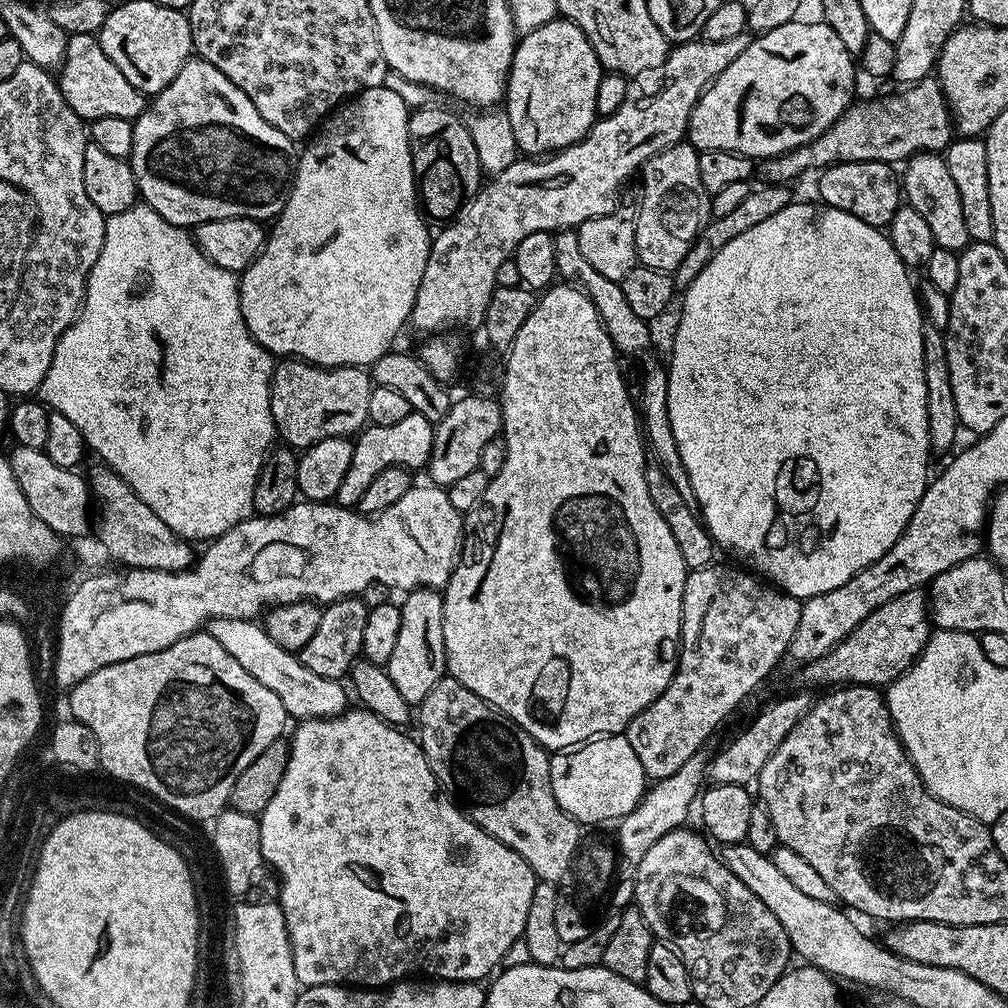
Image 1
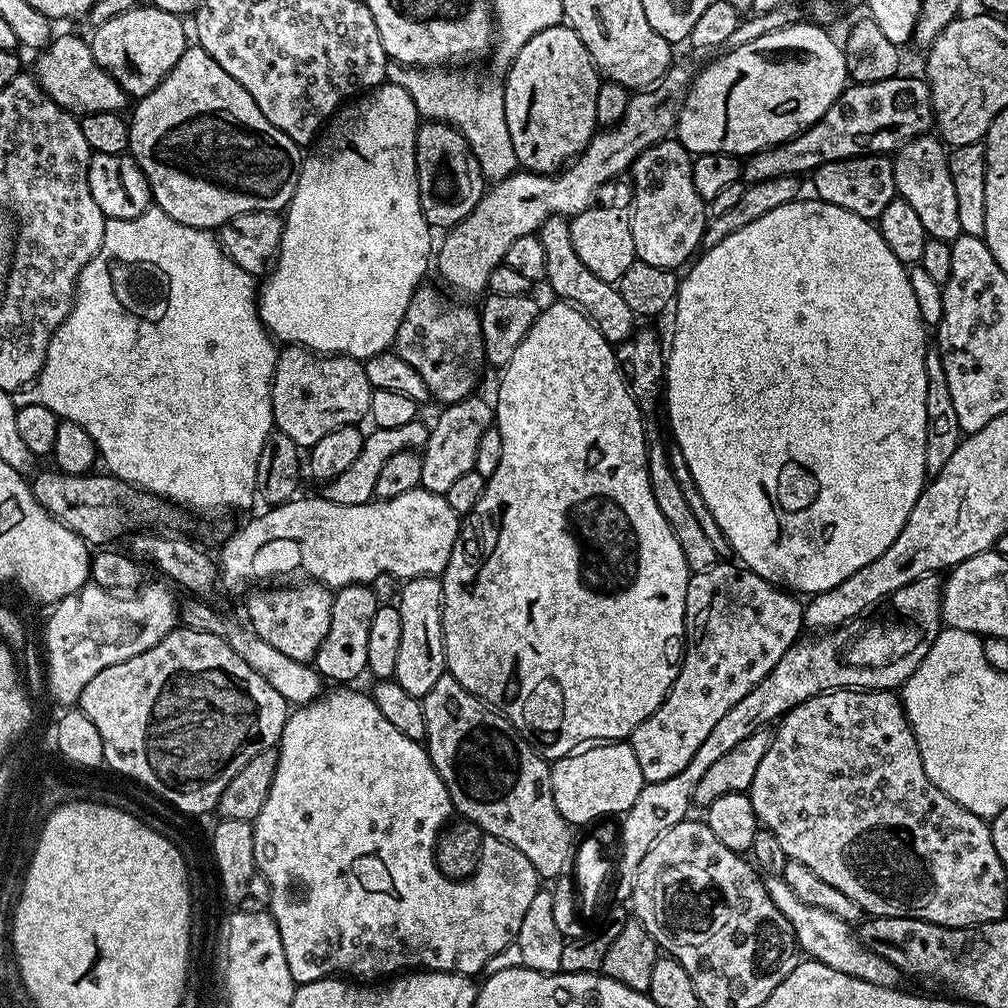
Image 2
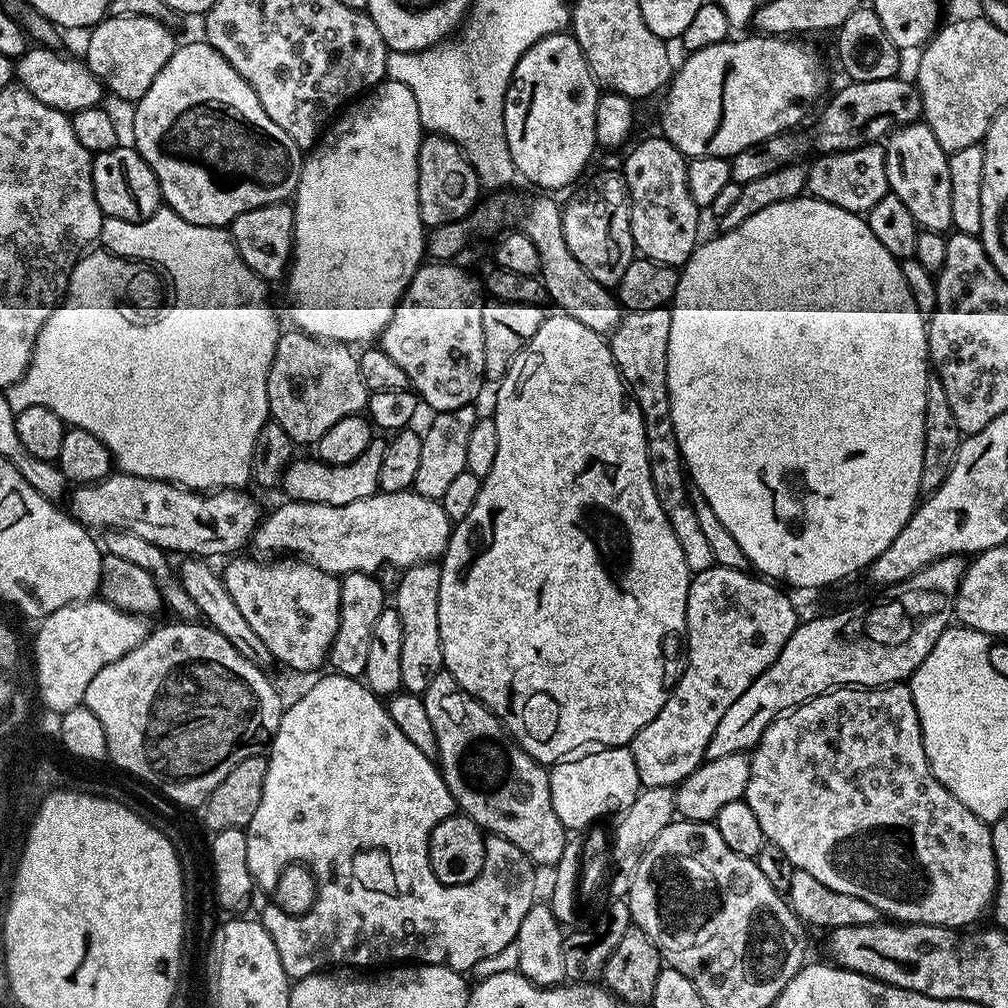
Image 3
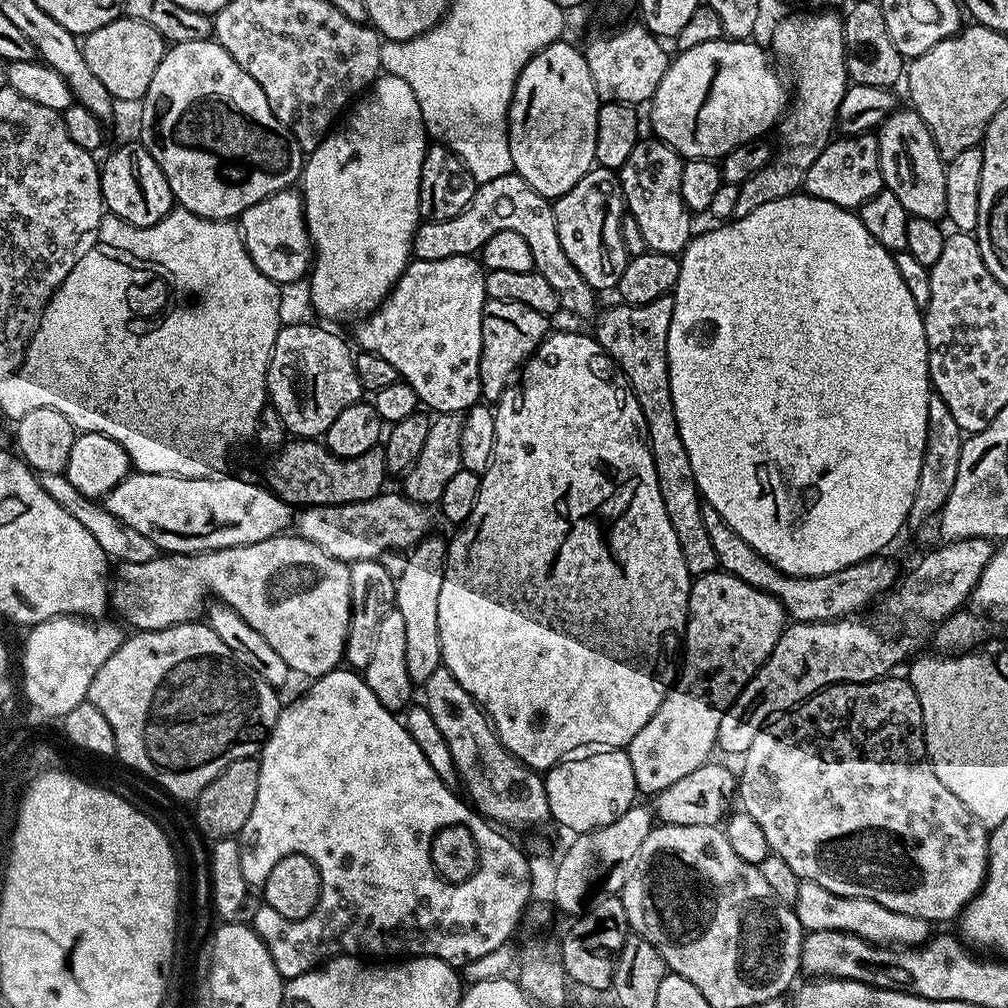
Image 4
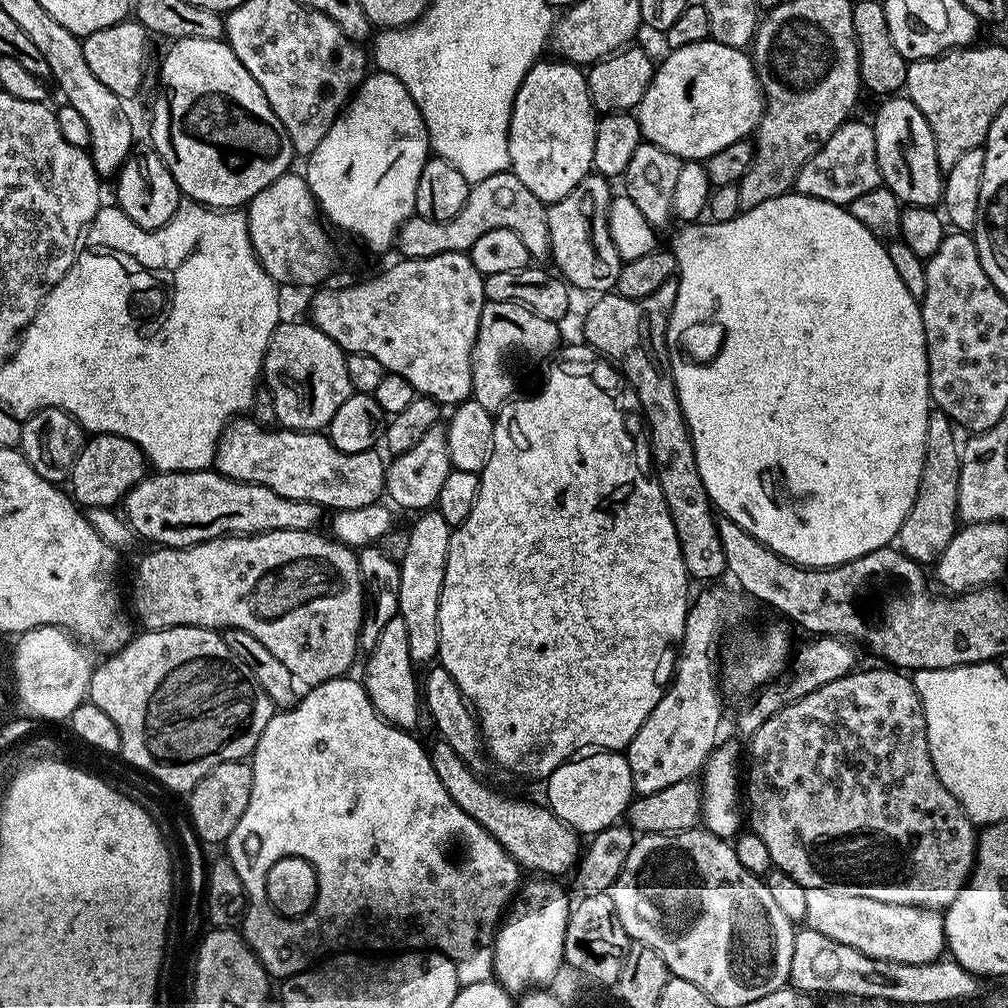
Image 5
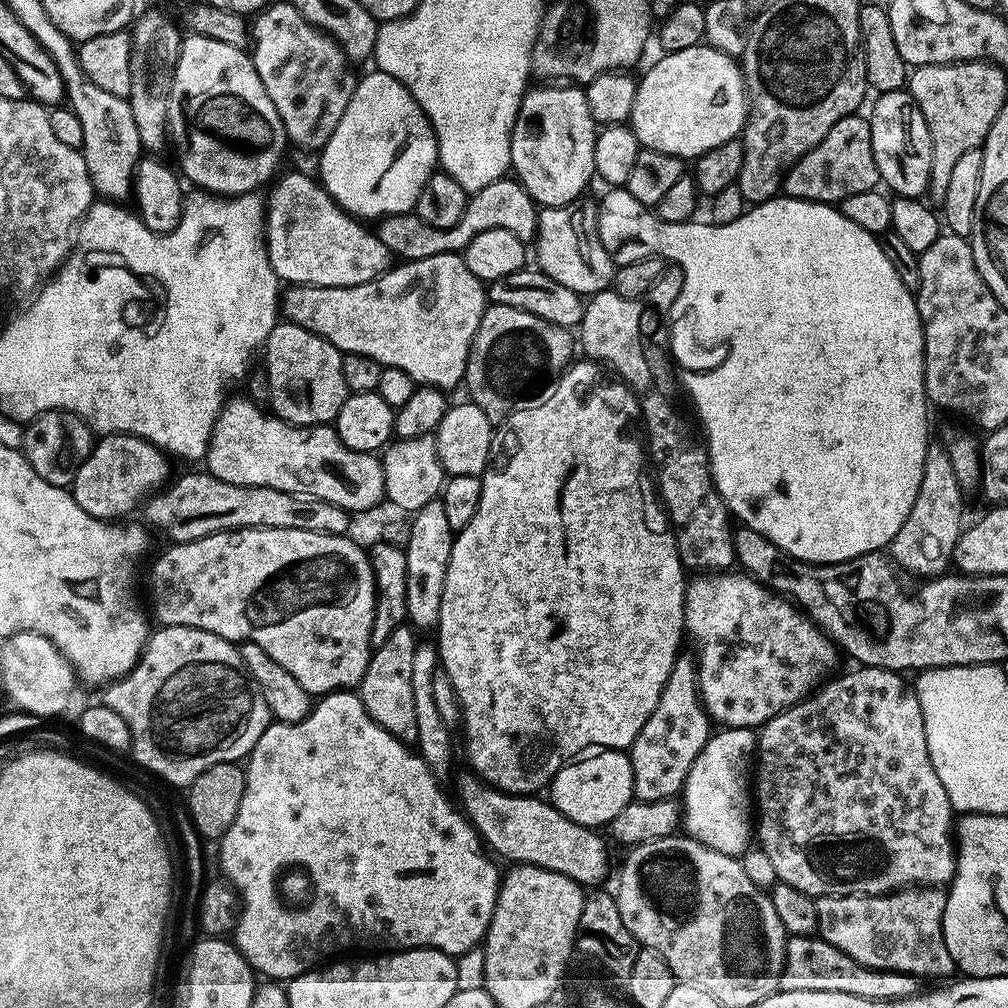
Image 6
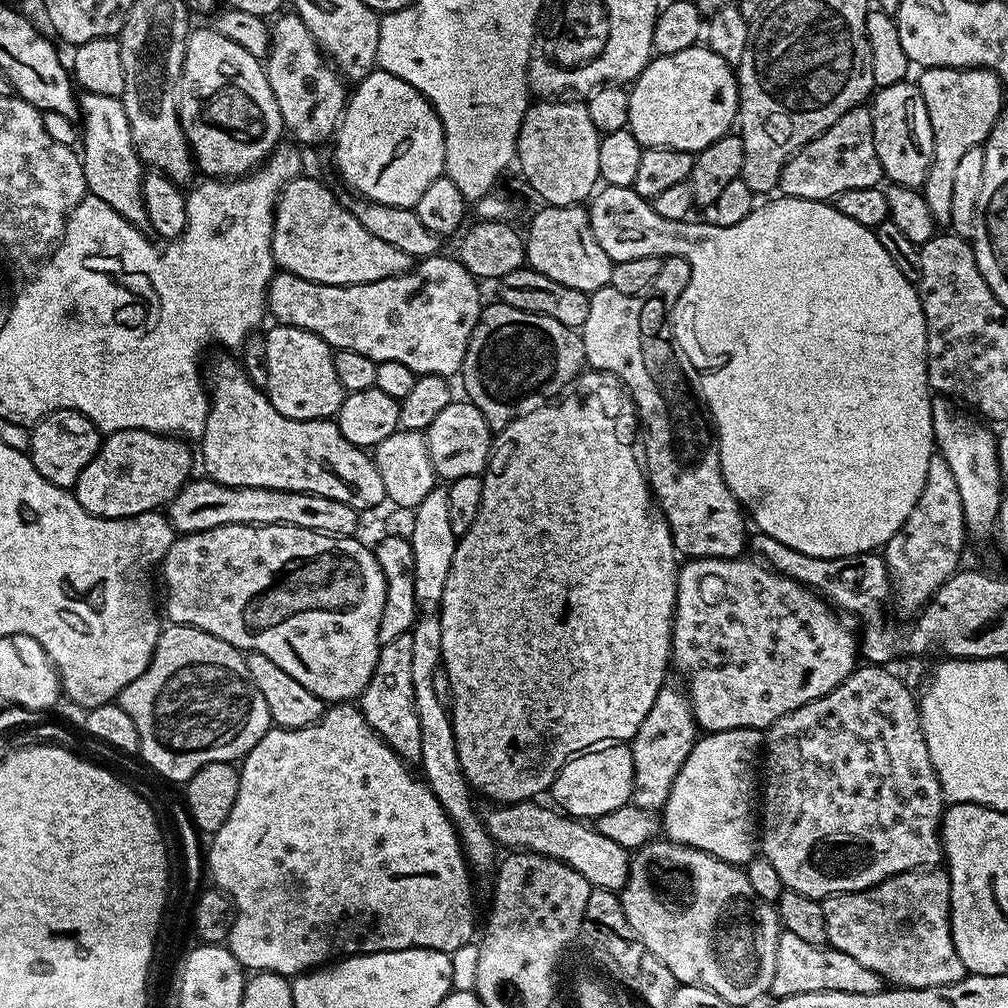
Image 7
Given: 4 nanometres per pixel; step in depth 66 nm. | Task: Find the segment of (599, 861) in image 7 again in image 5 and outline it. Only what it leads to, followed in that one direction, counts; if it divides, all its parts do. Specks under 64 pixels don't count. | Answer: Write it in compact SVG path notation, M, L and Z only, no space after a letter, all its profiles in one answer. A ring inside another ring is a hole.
M436 738L430 744L430 755L434 774L446 786L446 794L454 802L492 835L512 857L521 869L533 868L533 873L548 878L560 878L563 872L571 873L582 855L582 840L567 824L562 823L552 809L543 803L531 804L528 800L507 800L500 792L495 792L488 784L483 784L475 776L473 765L467 764L446 741ZM581 840L581 844L580 844Z

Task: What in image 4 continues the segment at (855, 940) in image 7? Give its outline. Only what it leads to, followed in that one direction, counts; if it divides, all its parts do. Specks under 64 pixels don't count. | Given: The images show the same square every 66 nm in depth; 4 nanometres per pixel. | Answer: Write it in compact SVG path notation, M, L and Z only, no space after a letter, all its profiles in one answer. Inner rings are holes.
M803 881L798 886L798 898L794 905L798 922L805 933L814 930L838 930L849 932L872 944L881 946L919 946L929 939L929 921L914 918L910 914L898 914L886 906L873 900L857 896L843 896L826 890L826 886L818 886L818 882Z

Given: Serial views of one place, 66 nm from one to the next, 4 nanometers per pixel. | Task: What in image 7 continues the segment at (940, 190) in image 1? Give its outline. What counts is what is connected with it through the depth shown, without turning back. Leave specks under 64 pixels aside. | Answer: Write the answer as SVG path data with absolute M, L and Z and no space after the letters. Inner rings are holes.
M903 82L896 85L888 85L879 89L871 97L870 111L872 125L874 126L874 146L878 154L878 162L882 166L884 176L892 184L901 184L907 188L919 189L924 183L926 174L930 170L932 161L932 131L930 130L930 118L926 114L926 102L922 102L922 94L915 83Z

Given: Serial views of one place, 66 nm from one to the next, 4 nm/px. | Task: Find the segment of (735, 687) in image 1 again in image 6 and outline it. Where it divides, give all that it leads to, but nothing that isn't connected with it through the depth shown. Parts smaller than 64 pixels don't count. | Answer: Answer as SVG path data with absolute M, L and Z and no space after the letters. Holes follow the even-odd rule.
M677 659L662 690L662 698L658 698L658 706L654 706L654 714L646 718L646 726L638 730L638 738L634 738L632 743L632 790L637 800L654 802L673 799L683 789L690 766L694 766L694 758L702 754L708 737L714 732L713 721L700 698L697 669L693 661L691 664L684 659Z

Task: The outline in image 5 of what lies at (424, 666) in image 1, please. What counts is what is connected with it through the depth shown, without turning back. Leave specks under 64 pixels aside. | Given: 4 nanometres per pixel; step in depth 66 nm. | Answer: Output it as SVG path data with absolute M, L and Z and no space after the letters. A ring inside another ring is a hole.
M435 510L421 511L413 520L416 521L413 522L412 528L407 529L410 546L406 549L406 558L398 562L400 566L399 615L402 622L406 622L412 663L417 666L428 666L440 655L438 606L442 598L446 558L450 550L453 529L448 527L446 518L442 518L442 514Z

